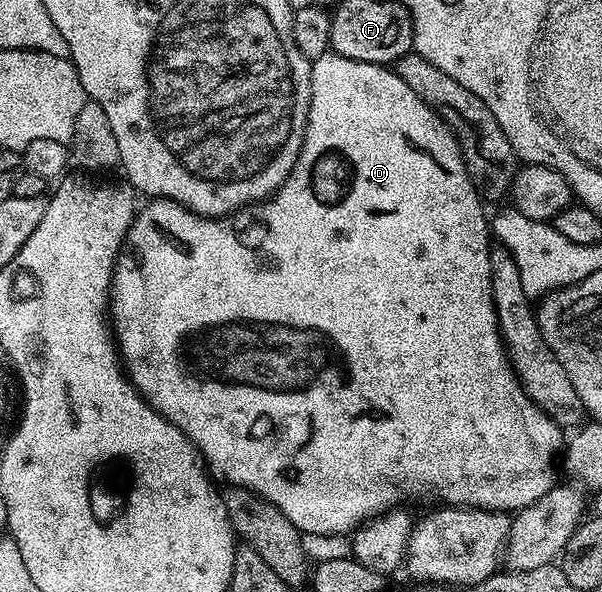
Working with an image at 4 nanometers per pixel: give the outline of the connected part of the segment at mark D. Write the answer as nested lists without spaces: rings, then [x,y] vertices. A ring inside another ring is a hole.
[[[337,55],[318,57],[312,62],[312,80],[314,82],[314,96],[308,111],[306,124],[306,143],[303,145],[298,162],[292,167],[289,179],[282,184],[279,192],[272,199],[257,202],[256,207],[237,210],[233,215],[221,219],[216,217],[199,217],[188,209],[179,207],[174,201],[165,199],[150,199],[145,203],[146,209],[139,208],[128,234],[128,247],[123,248],[118,262],[114,265],[114,284],[112,286],[112,328],[117,344],[120,346],[120,356],[123,366],[128,370],[130,382],[138,386],[138,392],[143,399],[154,408],[161,417],[169,417],[173,425],[188,435],[202,455],[203,462],[208,466],[211,474],[223,477],[230,487],[241,487],[267,497],[270,502],[284,514],[298,532],[315,533],[316,535],[353,534],[362,528],[363,524],[374,520],[375,517],[389,513],[395,507],[405,506],[405,501],[418,501],[421,497],[435,497],[438,503],[445,503],[450,507],[473,507],[475,509],[496,509],[499,511],[517,511],[536,503],[538,497],[545,495],[546,490],[553,489],[556,484],[554,478],[554,449],[561,450],[564,437],[554,433],[556,426],[542,409],[539,409],[529,395],[522,391],[522,385],[514,376],[513,369],[508,367],[506,346],[500,343],[498,336],[498,316],[492,312],[490,299],[490,250],[492,237],[489,232],[482,233],[482,205],[481,200],[474,201],[476,190],[466,171],[465,161],[460,159],[458,139],[451,130],[445,128],[437,120],[427,106],[421,104],[416,95],[408,87],[408,83],[396,79],[393,72],[380,71],[379,66],[363,65],[352,59],[344,59]]]

